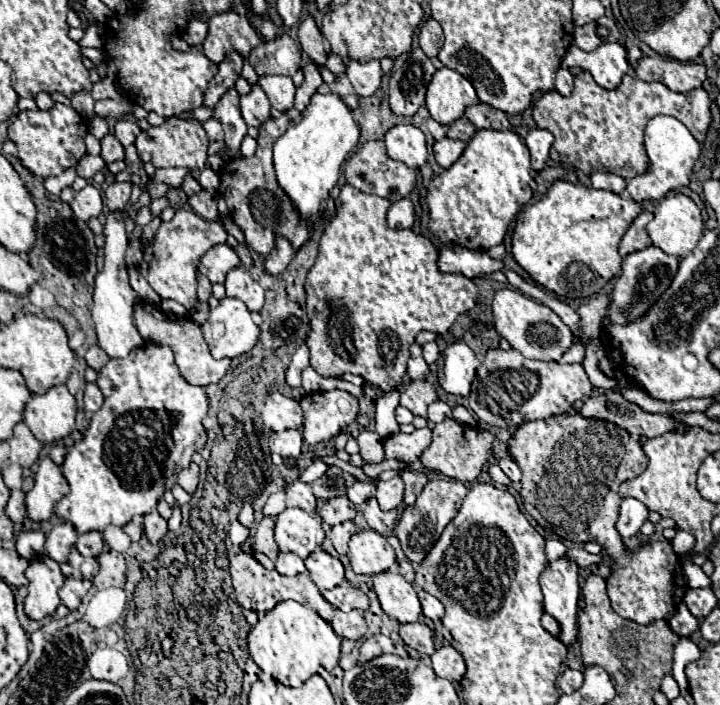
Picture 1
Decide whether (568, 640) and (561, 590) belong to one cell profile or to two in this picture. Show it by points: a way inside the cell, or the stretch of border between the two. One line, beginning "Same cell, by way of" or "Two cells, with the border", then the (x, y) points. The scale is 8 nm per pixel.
Same cell, by way of (570, 605)

